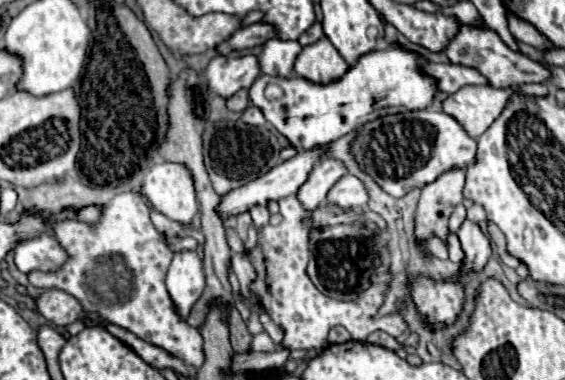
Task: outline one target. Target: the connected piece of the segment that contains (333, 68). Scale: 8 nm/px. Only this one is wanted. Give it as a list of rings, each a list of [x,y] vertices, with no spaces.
[[[326,37],[304,47],[294,63],[294,73],[298,77],[320,85],[338,81],[348,69],[350,65],[340,57]]]

